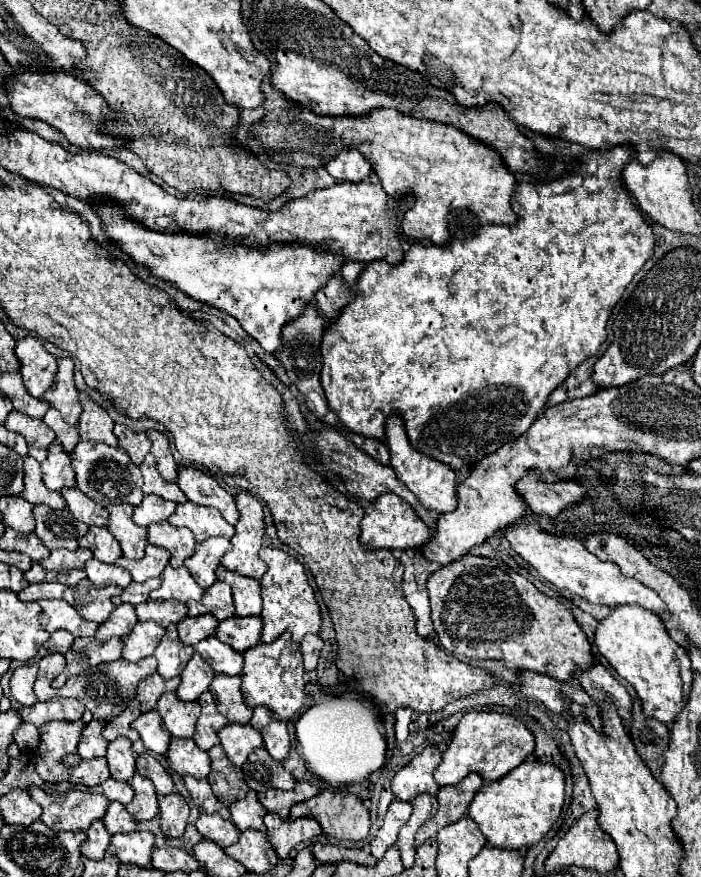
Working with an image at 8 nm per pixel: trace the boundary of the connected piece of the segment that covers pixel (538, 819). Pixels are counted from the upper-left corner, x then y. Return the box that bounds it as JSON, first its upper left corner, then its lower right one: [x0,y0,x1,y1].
[468,760,564,850]

